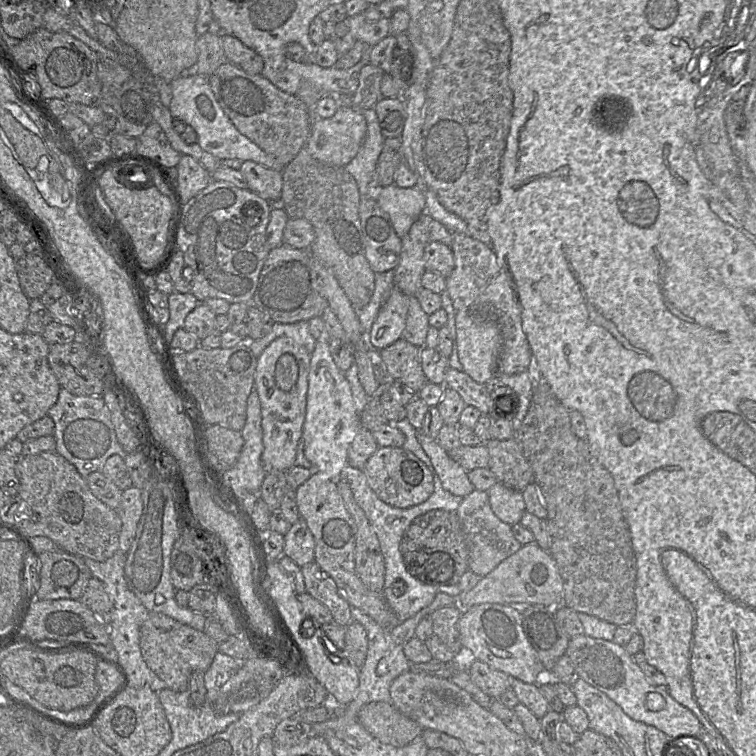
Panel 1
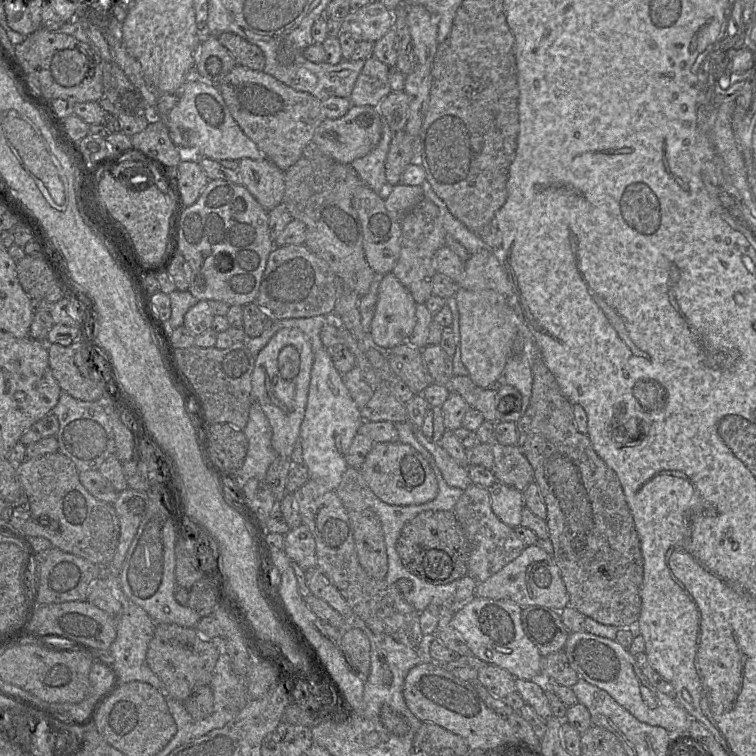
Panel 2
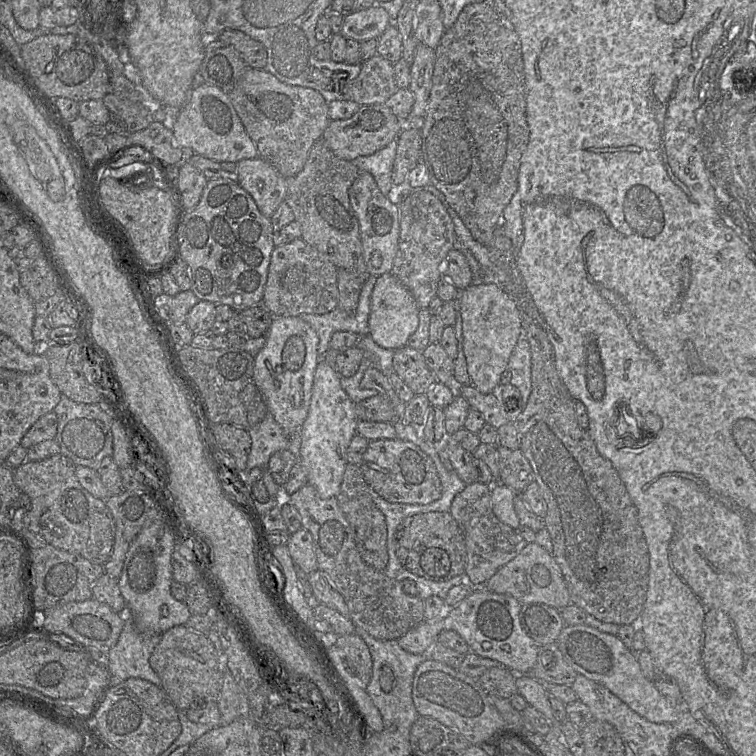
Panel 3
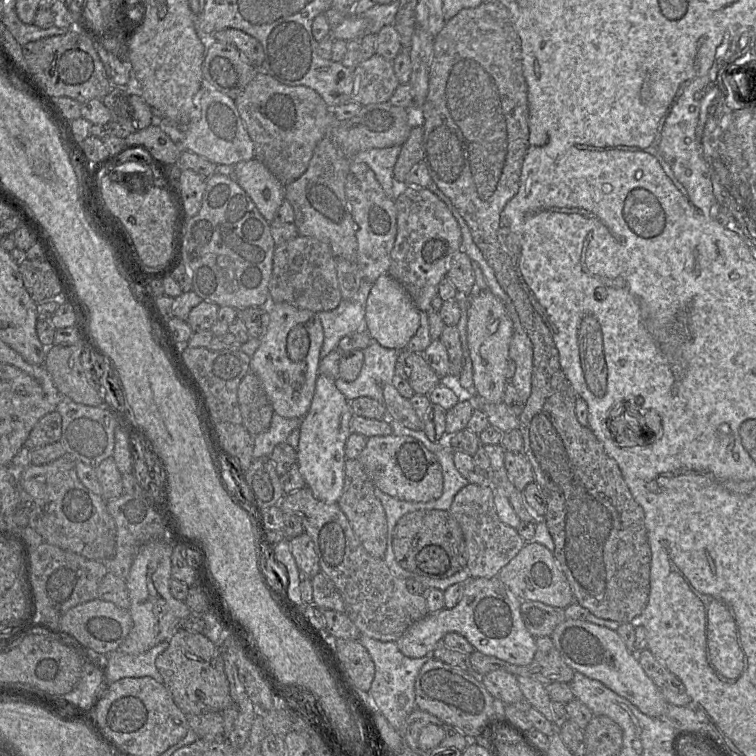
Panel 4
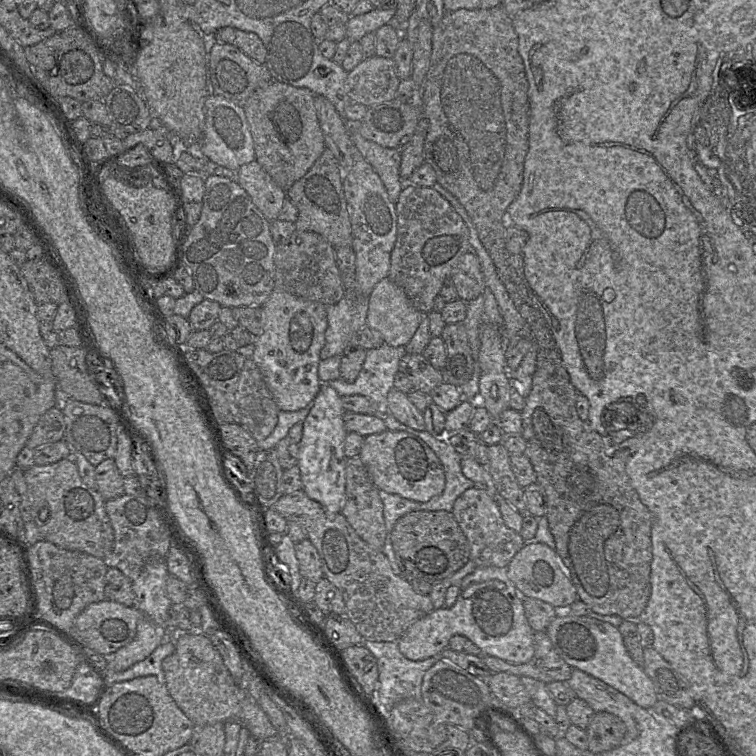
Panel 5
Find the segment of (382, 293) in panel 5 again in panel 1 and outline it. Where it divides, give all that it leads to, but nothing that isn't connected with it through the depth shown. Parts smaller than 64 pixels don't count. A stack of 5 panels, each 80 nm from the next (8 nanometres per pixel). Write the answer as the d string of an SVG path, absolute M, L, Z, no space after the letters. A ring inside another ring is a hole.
M397 287L391 291L370 330L370 344L383 349L402 337L406 325L409 296Z

